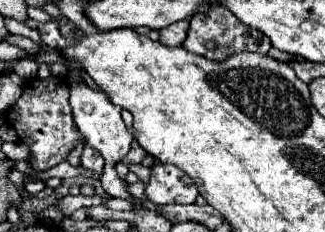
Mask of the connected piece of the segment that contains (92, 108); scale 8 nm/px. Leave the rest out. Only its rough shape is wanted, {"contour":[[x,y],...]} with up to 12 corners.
{"contour":[[70,79],[70,107],[86,143],[102,153],[102,189],[128,199],[114,165],[132,133],[118,105]]}

